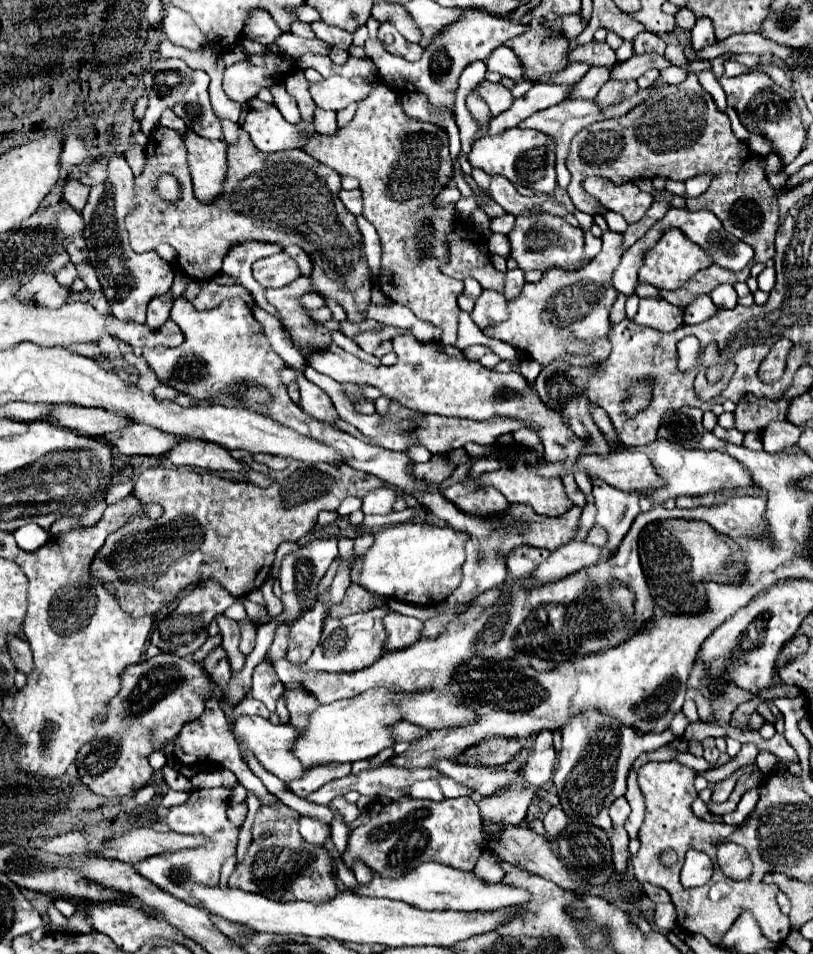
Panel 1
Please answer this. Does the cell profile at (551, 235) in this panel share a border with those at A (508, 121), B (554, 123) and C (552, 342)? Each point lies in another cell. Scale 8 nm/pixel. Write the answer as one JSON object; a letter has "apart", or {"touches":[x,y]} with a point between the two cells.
{"A":"apart","B":"apart","C":{"touches":[556,267]}}

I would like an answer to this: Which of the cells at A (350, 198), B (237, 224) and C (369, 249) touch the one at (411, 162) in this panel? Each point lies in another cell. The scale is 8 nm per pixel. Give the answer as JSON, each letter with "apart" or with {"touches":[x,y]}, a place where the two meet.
{"A":{"touches":[363,200]},"B":{"touches":[321,162]},"C":{"touches":[379,241]}}

